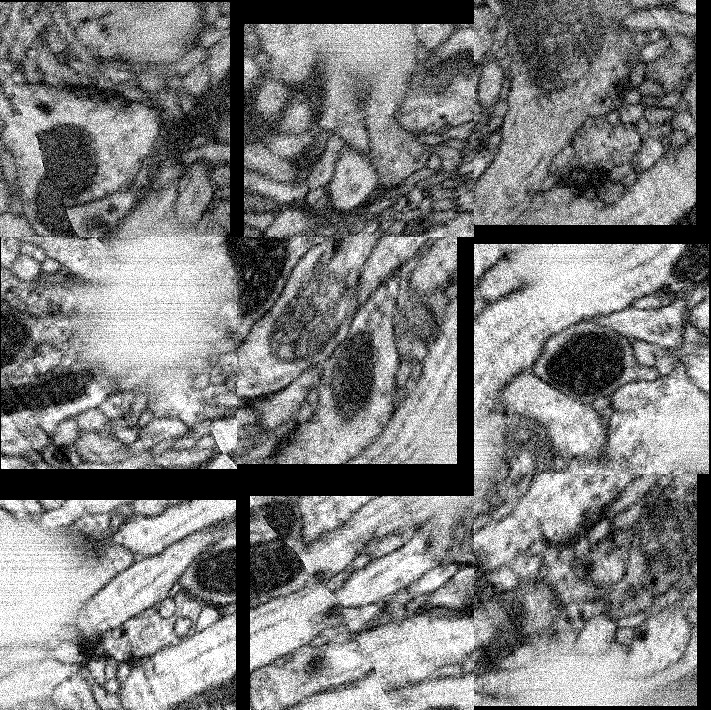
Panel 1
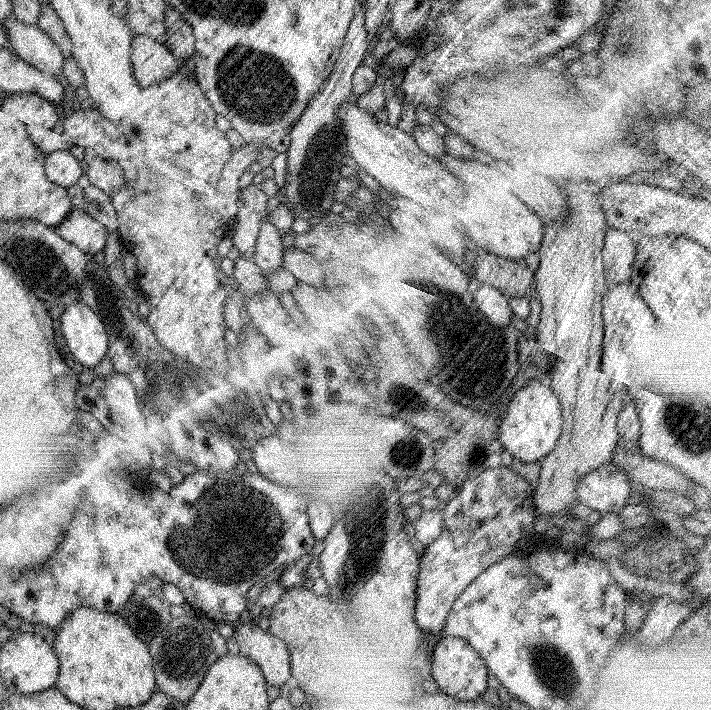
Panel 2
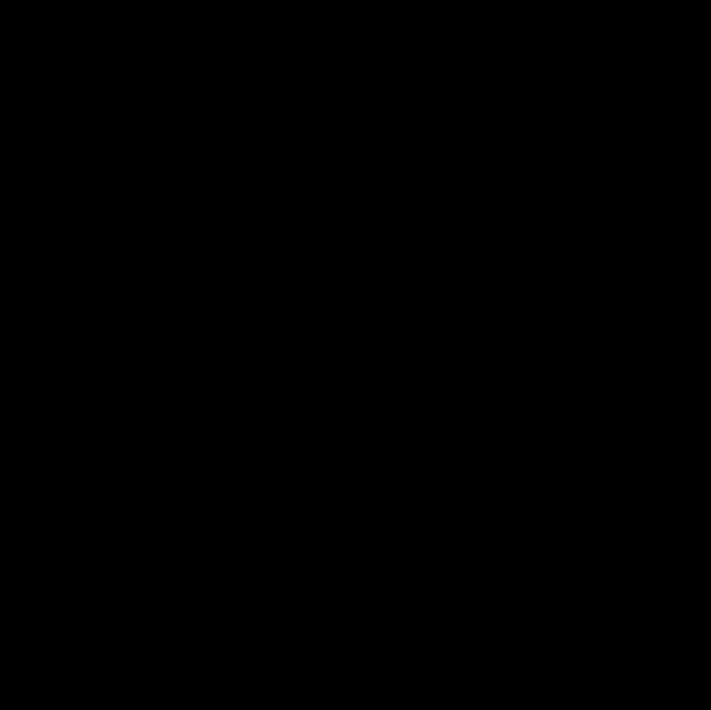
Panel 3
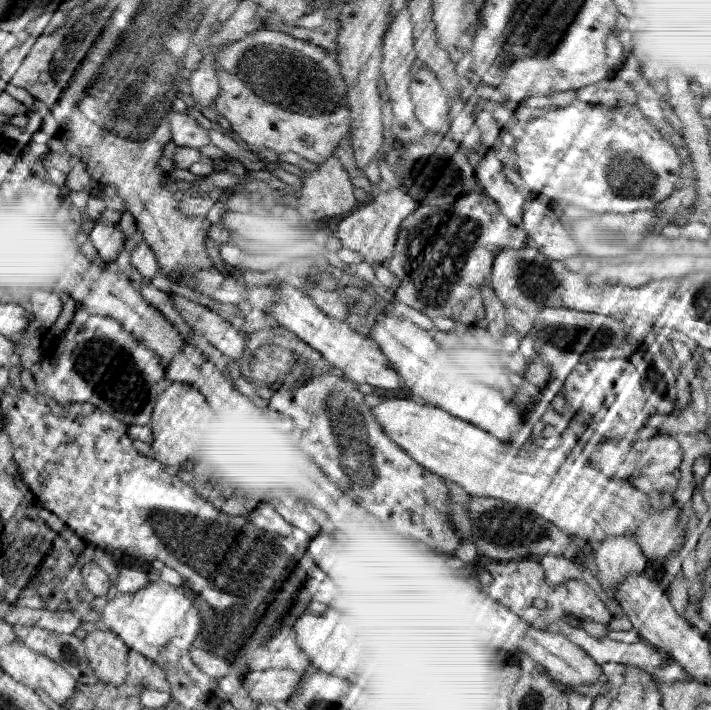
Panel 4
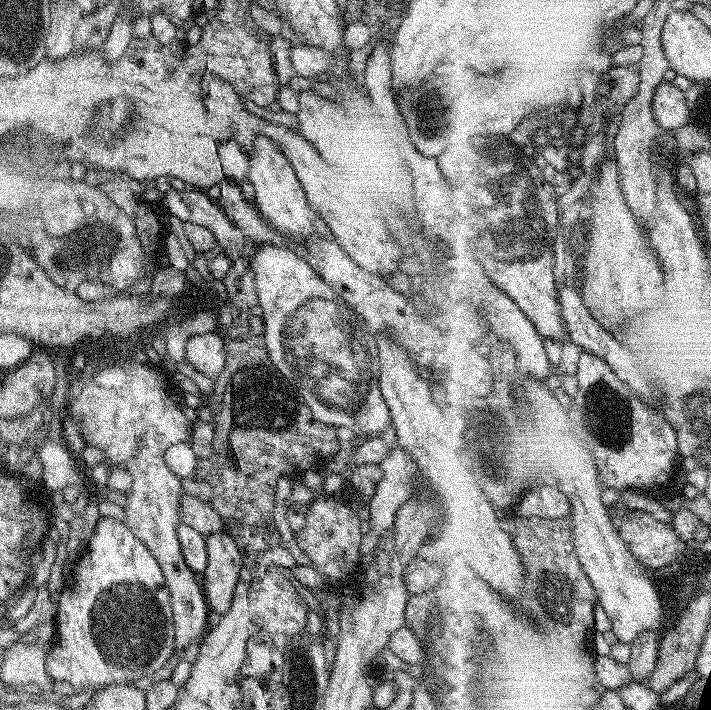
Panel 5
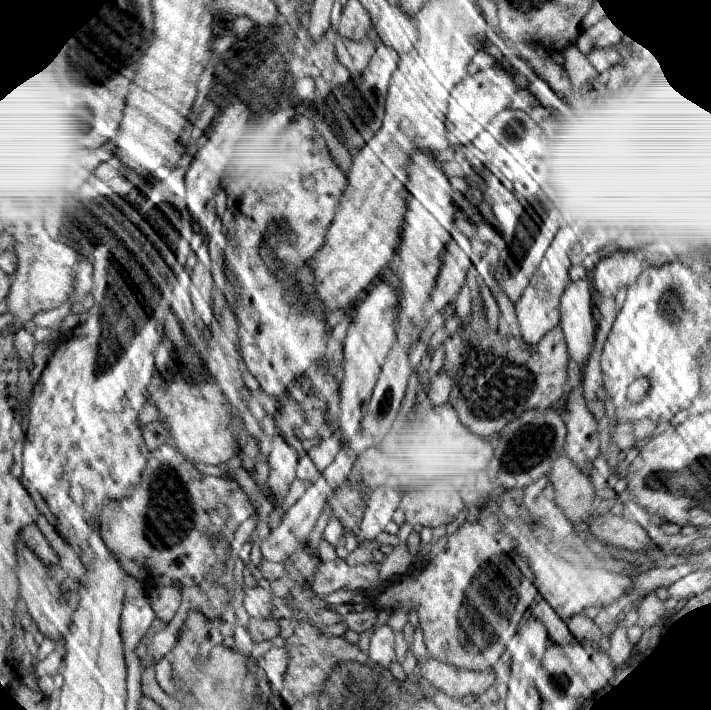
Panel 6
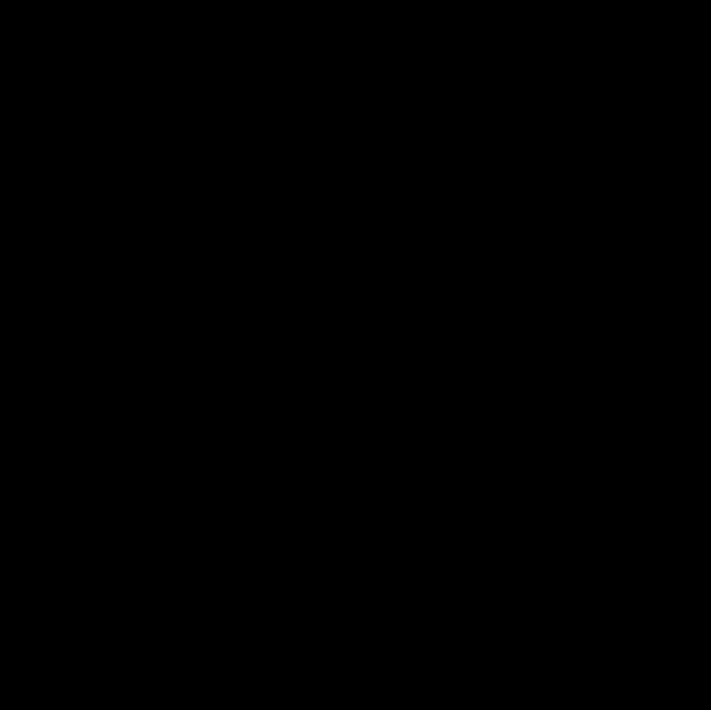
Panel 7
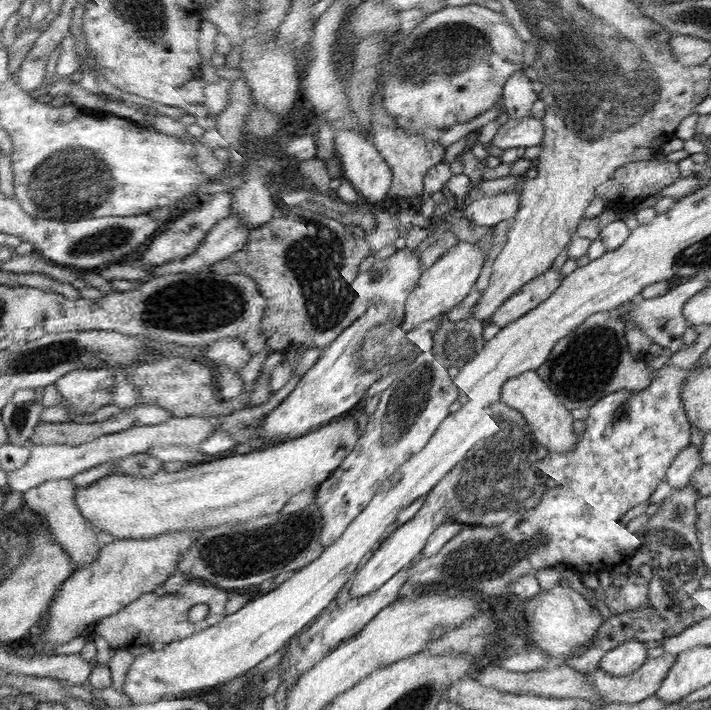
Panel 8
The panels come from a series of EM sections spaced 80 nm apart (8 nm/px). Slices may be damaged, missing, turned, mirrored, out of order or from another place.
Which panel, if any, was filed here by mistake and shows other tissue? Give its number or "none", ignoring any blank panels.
2

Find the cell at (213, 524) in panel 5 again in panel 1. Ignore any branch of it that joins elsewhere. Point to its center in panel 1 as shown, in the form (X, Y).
(195, 189)

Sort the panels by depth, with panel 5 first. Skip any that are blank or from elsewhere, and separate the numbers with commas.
5, 1, 8, 4, 6

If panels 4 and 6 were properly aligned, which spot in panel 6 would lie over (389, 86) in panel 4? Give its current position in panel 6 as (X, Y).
(552, 535)

